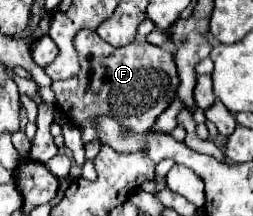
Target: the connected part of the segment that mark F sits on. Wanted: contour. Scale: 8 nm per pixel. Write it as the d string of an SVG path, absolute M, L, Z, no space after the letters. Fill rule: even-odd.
M80 30L74 36L74 48L78 52L80 72L74 78L68 78L68 80L62 80L62 82L52 82L52 90L54 90L54 96L56 96L56 110L66 114L66 120L80 130L82 142L84 144L94 140L100 142L95 129L95 122L96 118L102 116L102 114L114 118L120 126L124 126L132 134L148 132L152 128L152 122L156 122L156 118L170 104L170 100L176 94L176 88L180 84L176 64L174 64L174 56L170 52L158 48L158 46L148 44L146 40L136 40L128 46L122 46L122 48L108 46L108 42L104 42L92 30Z

